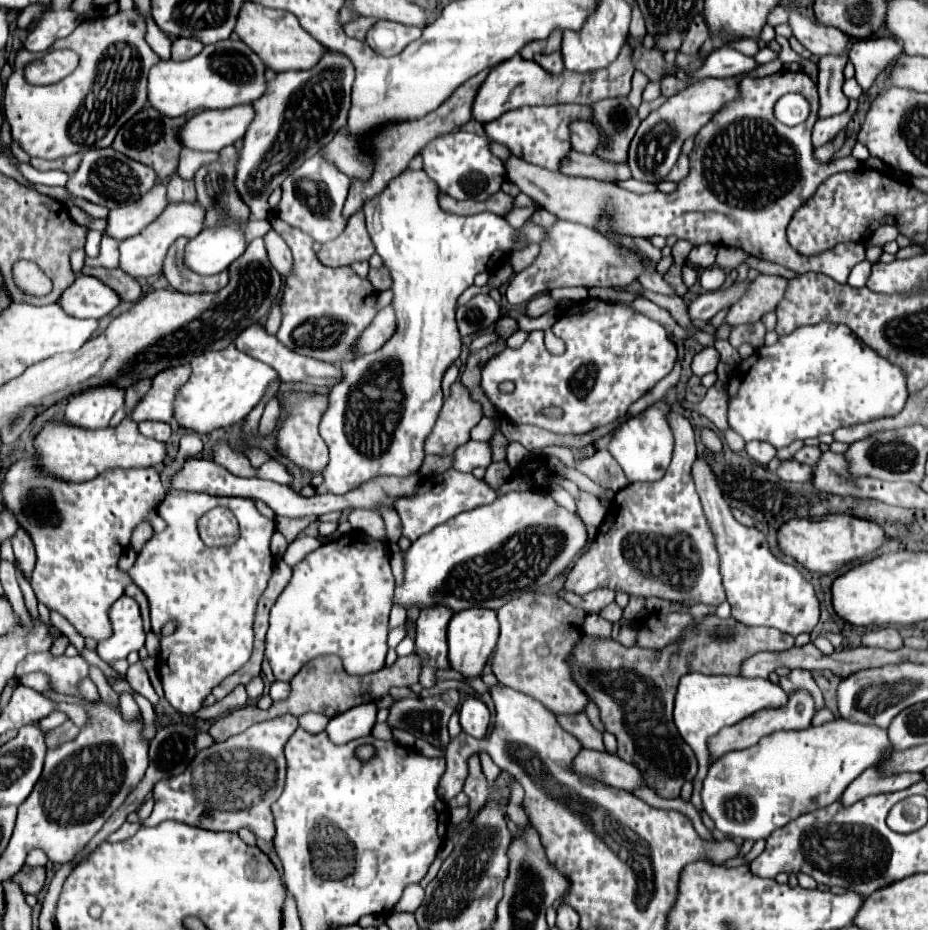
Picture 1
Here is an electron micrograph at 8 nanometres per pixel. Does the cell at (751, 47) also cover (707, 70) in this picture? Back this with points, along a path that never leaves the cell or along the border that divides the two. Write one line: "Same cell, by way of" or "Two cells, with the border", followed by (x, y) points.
Two cells, with the border (726, 44), (727, 46), (730, 46), (732, 49), (738, 50), (739, 52), (746, 54), (747, 56), (754, 57)

